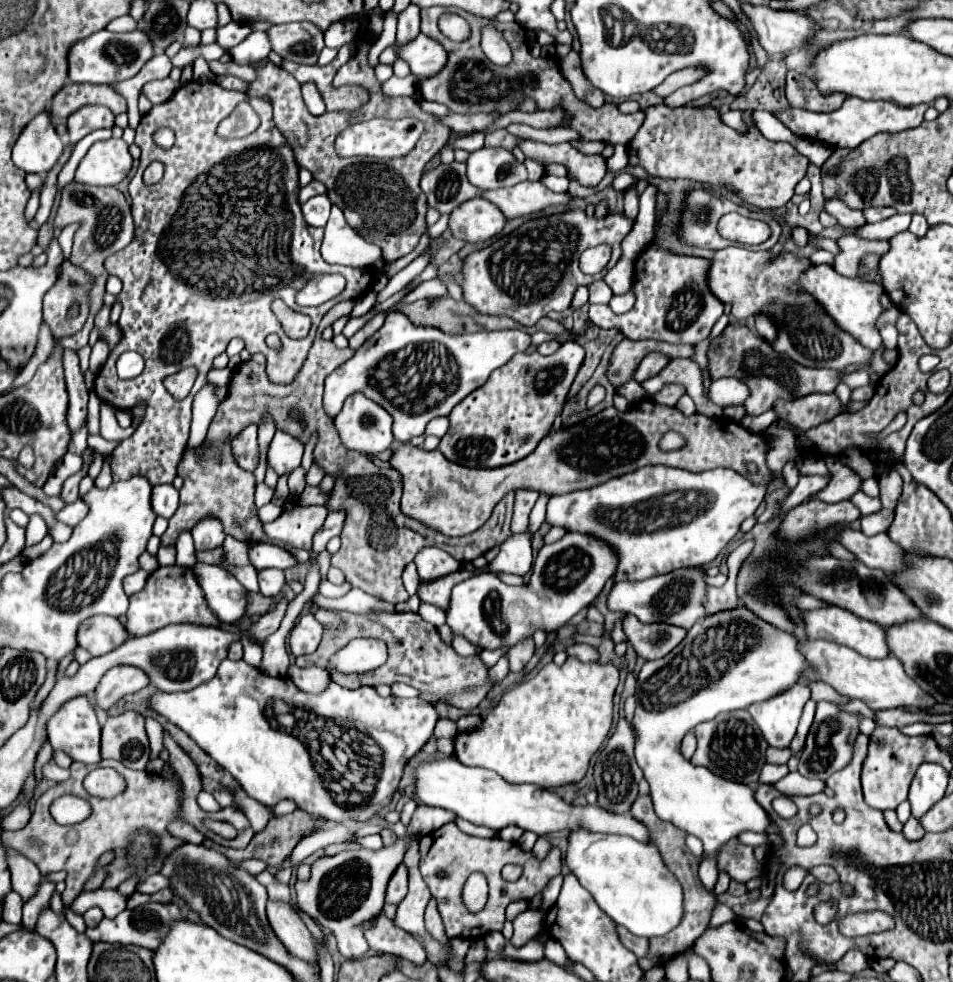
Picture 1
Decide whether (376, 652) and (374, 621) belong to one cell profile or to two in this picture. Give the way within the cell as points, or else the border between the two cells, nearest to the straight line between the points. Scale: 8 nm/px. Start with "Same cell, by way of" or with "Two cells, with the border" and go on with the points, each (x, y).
Two cells, with the border (337, 652), (337, 650), (345, 647), (348, 641), (360, 637), (379, 639), (386, 644), (388, 658), (382, 666), (370, 672), (351, 675)

